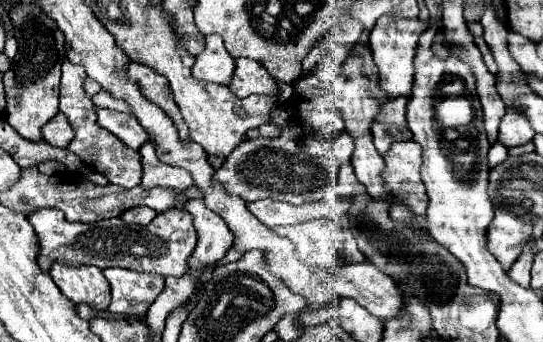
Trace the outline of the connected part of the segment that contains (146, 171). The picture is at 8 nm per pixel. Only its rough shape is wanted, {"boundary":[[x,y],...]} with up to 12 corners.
{"boundary":[[153,143],[141,149],[143,187],[185,191],[193,177],[157,159]]}

